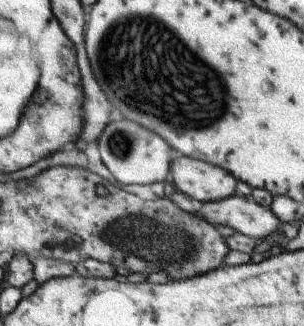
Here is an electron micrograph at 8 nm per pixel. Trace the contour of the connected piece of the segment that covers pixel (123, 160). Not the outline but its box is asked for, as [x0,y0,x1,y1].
[100,121,172,185]

